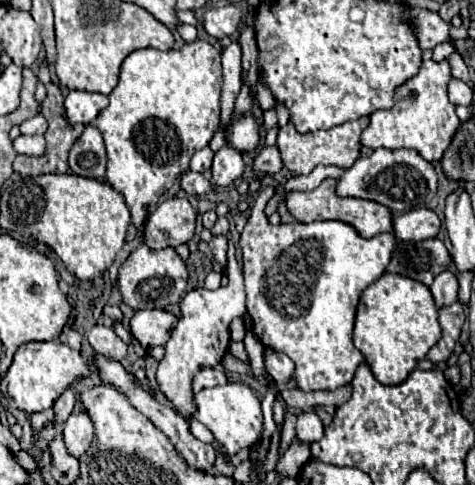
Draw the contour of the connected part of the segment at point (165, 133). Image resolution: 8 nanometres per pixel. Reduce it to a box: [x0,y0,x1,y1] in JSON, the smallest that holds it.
[94,40,220,228]

